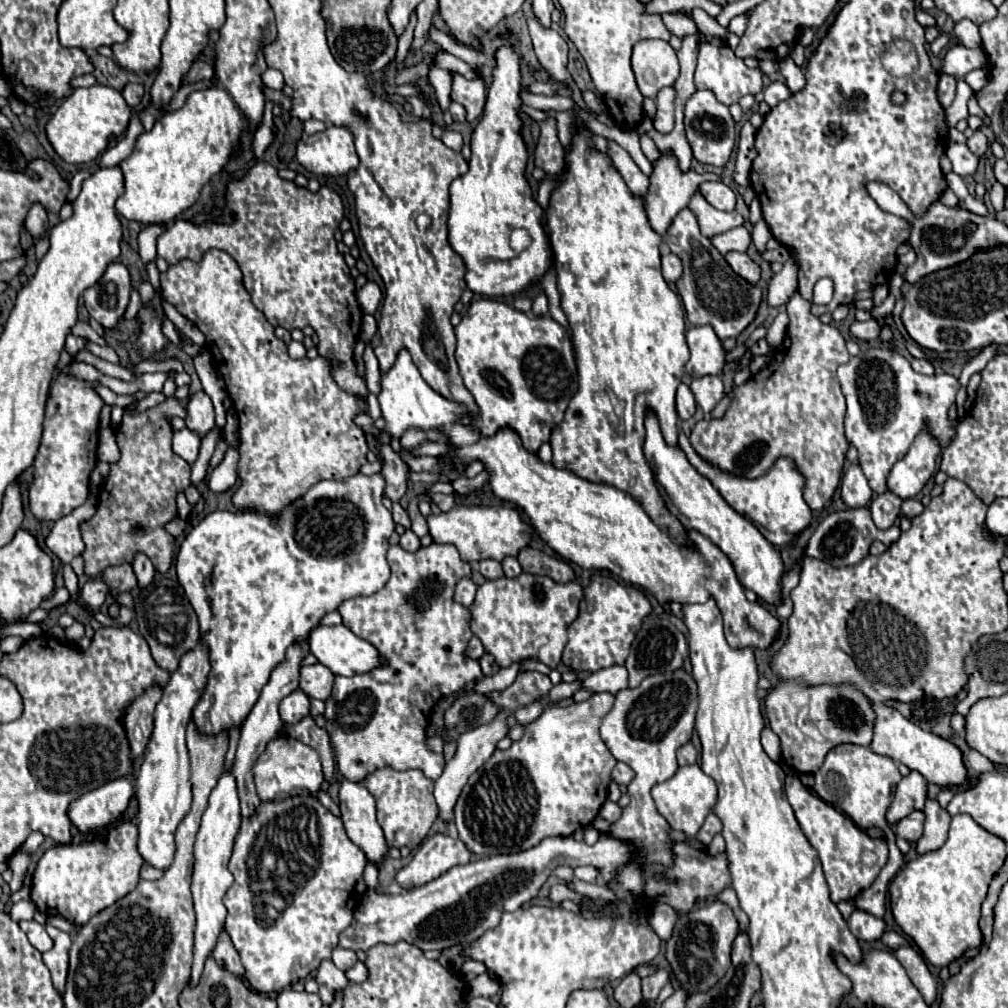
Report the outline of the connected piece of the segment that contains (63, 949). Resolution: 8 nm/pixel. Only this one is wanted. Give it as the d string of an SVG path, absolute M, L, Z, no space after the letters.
M47 925L46 931L54 941L50 951L44 953L44 965L52 973L52 983L60 995L64 995L66 989L66 977L68 977L68 949L70 949L70 935L59 929Z

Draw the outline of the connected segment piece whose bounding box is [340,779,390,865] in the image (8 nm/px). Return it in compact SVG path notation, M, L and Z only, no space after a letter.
M344 779L340 783L340 811L350 841L364 851L370 863L380 865L390 847L376 823L374 797L360 783Z

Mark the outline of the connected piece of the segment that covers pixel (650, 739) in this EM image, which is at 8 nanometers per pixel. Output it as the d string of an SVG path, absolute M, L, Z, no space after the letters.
M676 669L670 673L658 673L646 677L636 689L624 689L616 695L612 711L604 717L600 735L608 745L616 761L628 763L636 777L628 785L630 805L622 809L622 817L612 825L612 833L618 839L634 841L640 847L640 861L672 863L670 855L670 825L658 815L652 801L652 787L670 779L676 769L676 751L692 737L698 709L698 687L692 673Z

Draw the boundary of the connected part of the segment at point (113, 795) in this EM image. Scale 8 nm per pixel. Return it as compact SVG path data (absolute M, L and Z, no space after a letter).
M122 777L114 779L68 805L68 817L80 833L104 835L106 827L118 819L134 795L134 785Z

